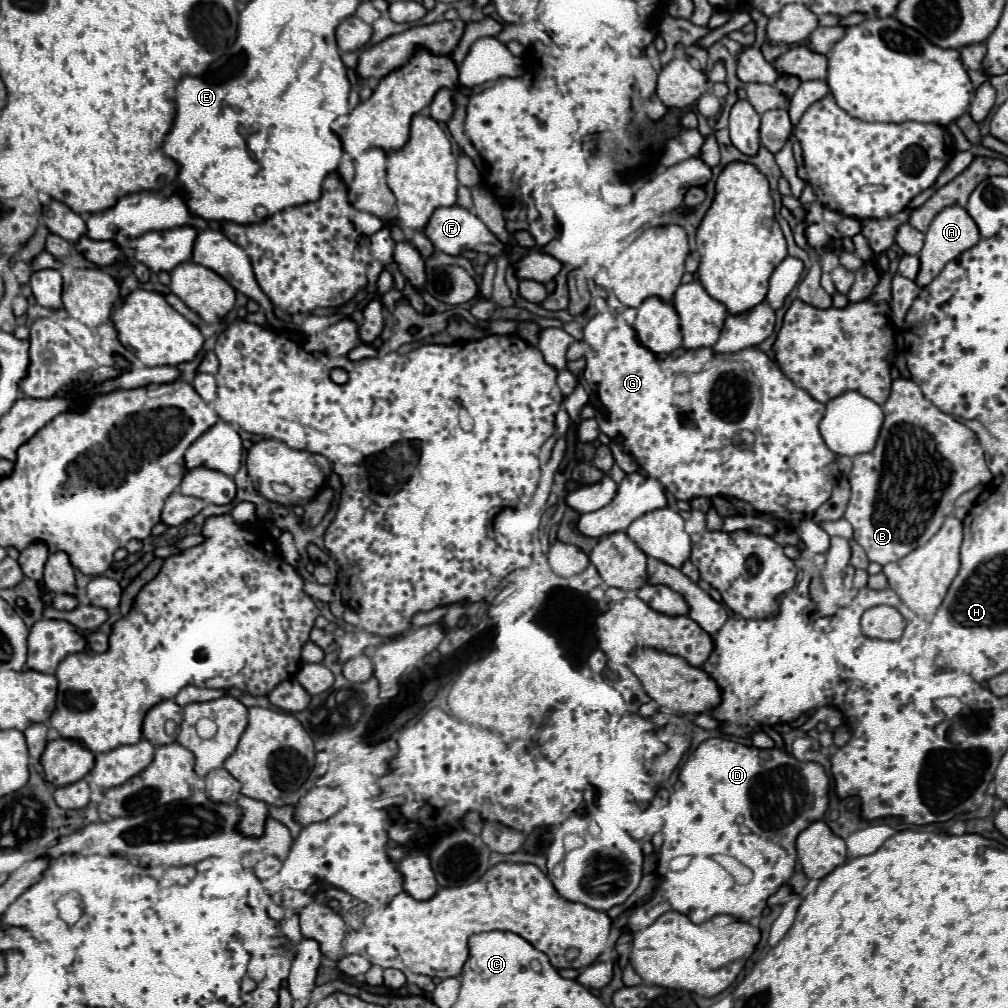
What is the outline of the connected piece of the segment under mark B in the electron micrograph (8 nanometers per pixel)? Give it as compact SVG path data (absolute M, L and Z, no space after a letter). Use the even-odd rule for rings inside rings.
M895 379L883 411L885 423L875 449L853 457L853 469L849 473L851 499L845 509L845 519L853 525L853 539L865 549L869 561L879 565L899 561L913 549L925 545L939 531L943 519L953 513L953 503L959 495L993 479L975 433L927 401L915 381Z

